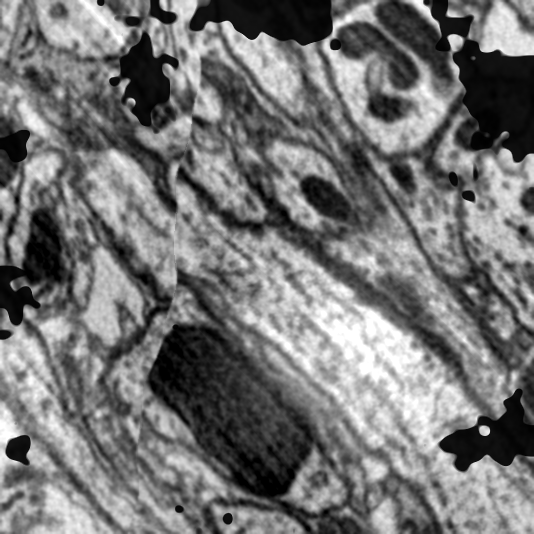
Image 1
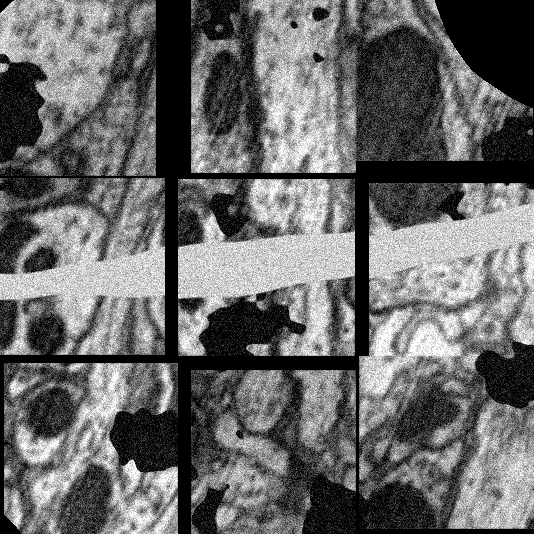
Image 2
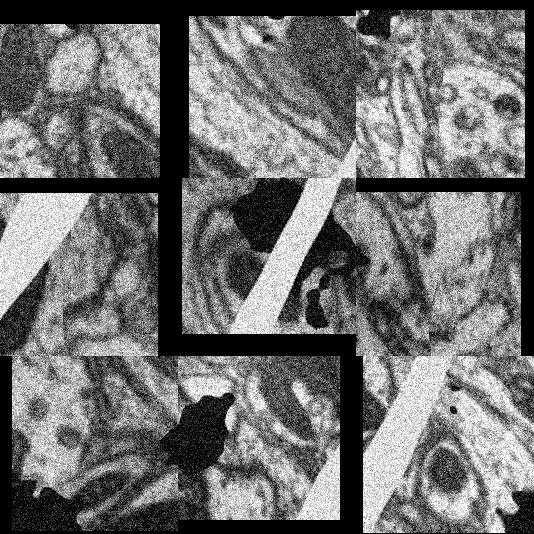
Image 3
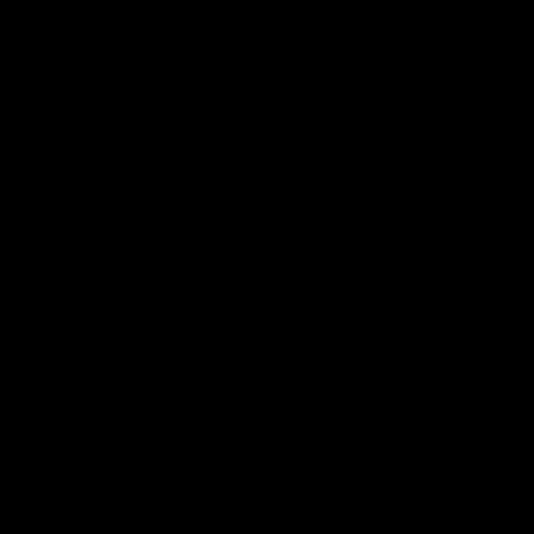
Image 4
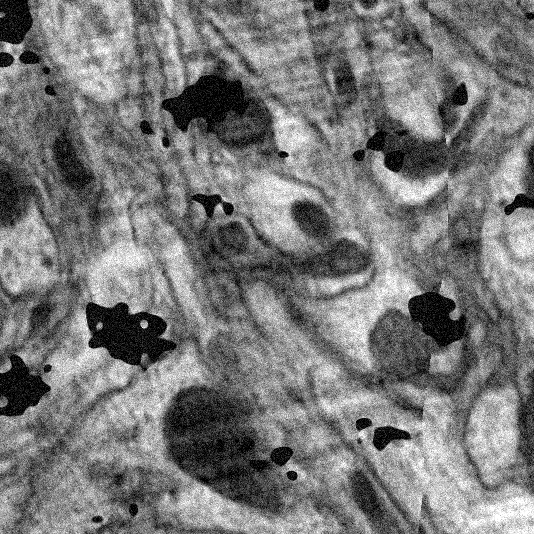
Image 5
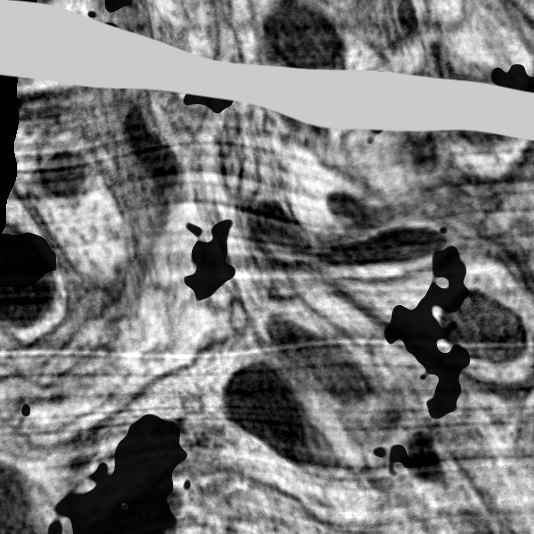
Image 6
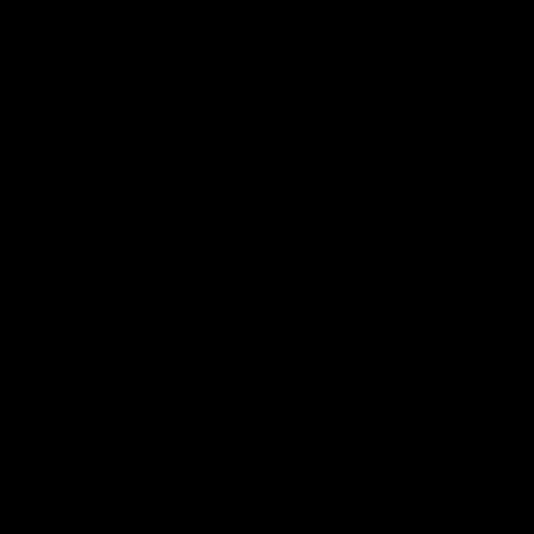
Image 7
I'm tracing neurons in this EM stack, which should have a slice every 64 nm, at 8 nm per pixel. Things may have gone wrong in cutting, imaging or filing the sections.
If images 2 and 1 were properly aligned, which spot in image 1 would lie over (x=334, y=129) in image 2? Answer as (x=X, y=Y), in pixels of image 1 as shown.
(x=283, y=345)

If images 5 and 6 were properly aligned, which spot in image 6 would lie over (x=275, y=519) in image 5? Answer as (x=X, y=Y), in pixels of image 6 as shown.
(x=326, y=489)

